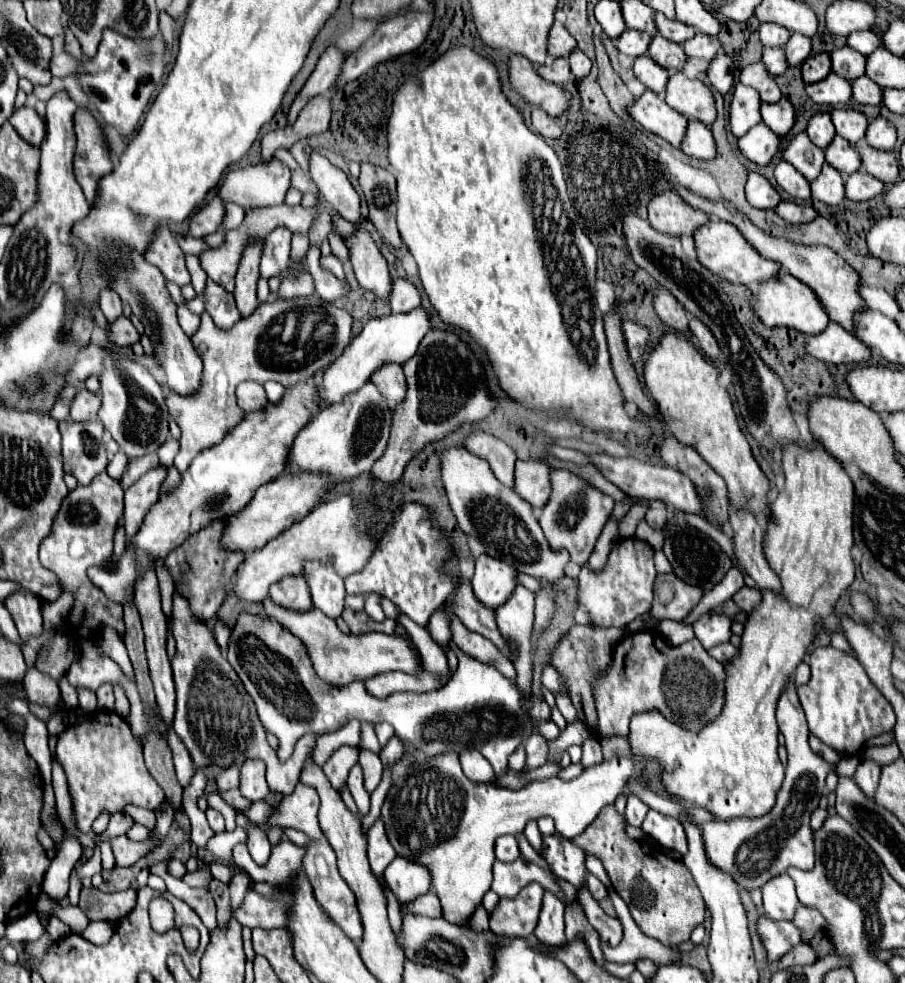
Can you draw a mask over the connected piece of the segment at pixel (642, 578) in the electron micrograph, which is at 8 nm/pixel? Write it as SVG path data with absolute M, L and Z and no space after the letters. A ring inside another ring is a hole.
M638 537L616 539L608 563L600 573L594 573L592 569L588 569L588 565L582 567L578 575L580 605L584 605L586 611L590 613L592 625L624 627L638 615L646 615L650 611L650 595L654 579L656 579L654 549L648 543L638 541Z

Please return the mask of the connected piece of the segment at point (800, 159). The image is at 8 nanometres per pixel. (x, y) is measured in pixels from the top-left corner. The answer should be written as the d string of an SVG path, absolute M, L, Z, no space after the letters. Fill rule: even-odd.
M798 133L784 149L784 159L792 163L808 181L814 181L824 165L824 149L816 147L806 133Z

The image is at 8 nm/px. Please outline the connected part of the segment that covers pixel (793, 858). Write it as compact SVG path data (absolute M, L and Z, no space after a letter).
M788 681L786 691L782 691L776 717L780 731L786 737L788 765L786 765L786 779L778 793L774 809L760 819L730 819L700 825L704 833L708 859L716 867L730 871L736 883L748 891L762 887L770 879L786 873L788 867L798 869L814 867L814 829L810 827L810 815L818 807L826 775L830 771L836 771L834 763L826 763L822 757L814 755L808 745L806 715L802 715L802 705L798 703L794 681Z

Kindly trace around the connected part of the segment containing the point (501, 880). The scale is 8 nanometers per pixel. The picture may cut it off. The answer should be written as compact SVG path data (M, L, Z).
M516 859L512 863L498 863L498 861L494 863L492 891L496 891L500 897L516 897L518 891L532 881L538 881L544 889L556 893L564 903L570 903L562 895L554 879L550 877L550 873L540 869L538 865L532 865L530 861L524 861L524 859Z

